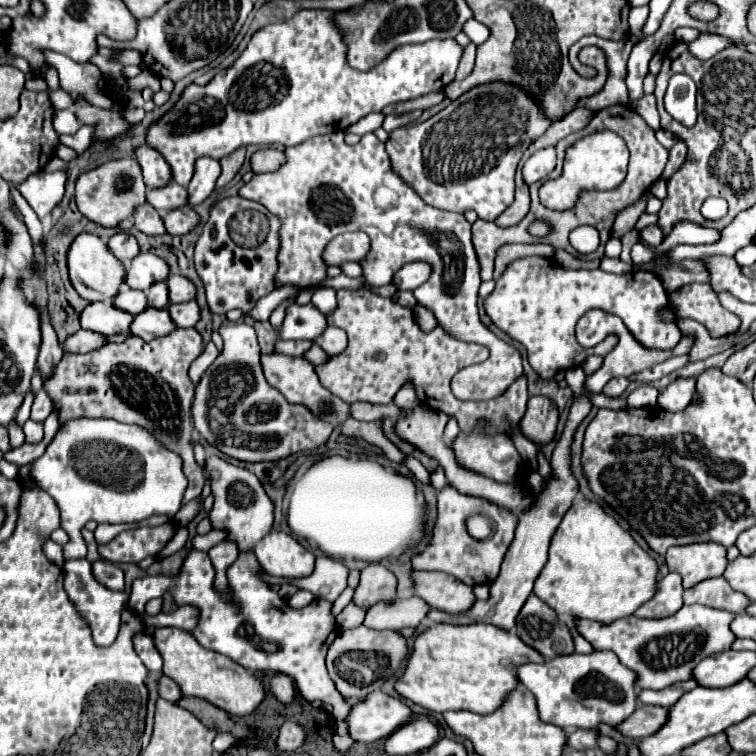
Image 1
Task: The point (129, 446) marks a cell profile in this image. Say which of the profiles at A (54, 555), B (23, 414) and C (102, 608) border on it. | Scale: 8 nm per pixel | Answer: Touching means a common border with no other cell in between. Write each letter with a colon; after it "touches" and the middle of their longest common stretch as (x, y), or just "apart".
A: touches (63, 553)
B: apart
C: touches (75, 559)

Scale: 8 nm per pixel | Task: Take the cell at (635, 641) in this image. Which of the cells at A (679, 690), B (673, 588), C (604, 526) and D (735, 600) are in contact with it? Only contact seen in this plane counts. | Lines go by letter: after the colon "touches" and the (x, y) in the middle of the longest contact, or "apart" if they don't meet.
A: touches (667, 686)
B: touches (660, 617)
C: touches (599, 622)
D: touches (712, 607)

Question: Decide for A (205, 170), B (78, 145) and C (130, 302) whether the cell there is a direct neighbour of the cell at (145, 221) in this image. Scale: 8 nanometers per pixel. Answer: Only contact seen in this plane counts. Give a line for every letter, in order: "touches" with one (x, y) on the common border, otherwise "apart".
A: apart
B: apart
C: apart

